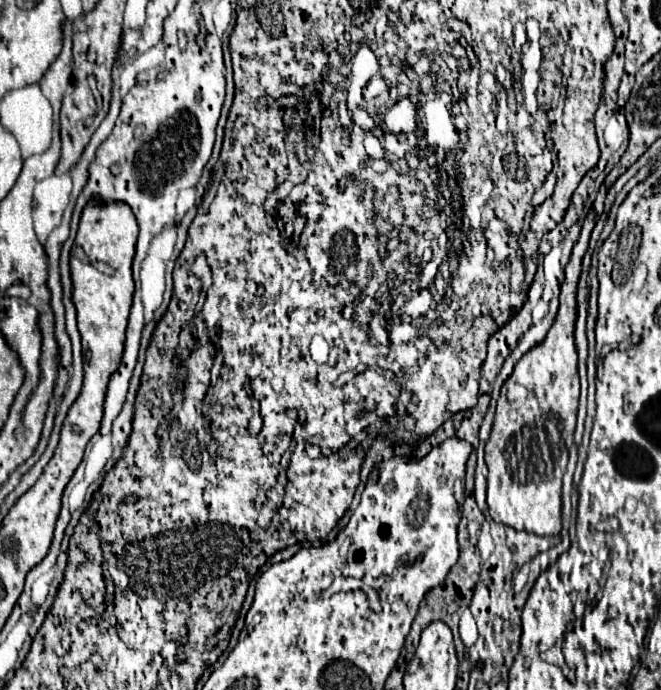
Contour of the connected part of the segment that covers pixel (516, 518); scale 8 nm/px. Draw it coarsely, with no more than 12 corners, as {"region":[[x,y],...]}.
{"region":[[576,296],[504,383],[490,517],[558,535],[574,445]]}

